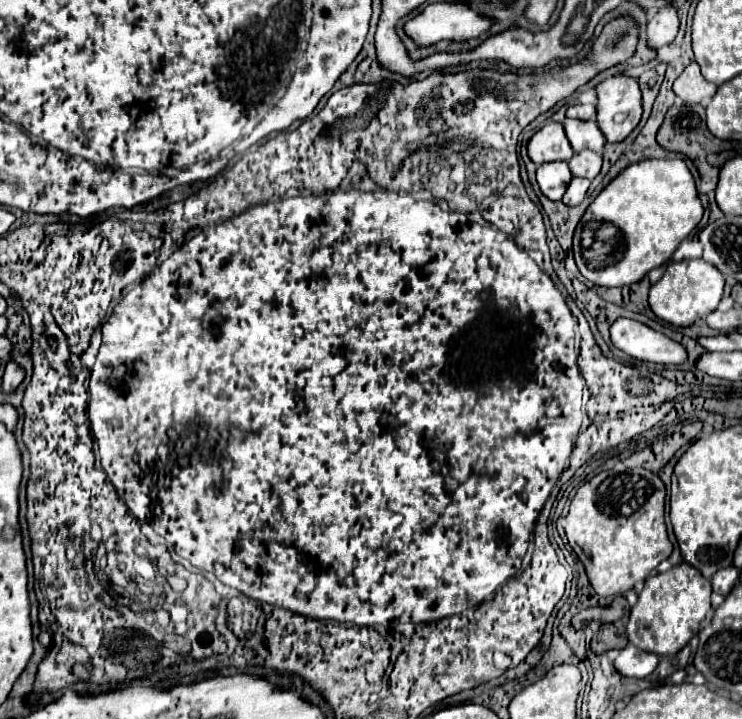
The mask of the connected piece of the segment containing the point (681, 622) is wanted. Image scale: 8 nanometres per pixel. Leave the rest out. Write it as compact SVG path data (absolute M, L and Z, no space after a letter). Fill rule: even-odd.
M680 563L666 573L650 575L642 593L638 595L636 605L632 607L630 621L626 625L630 643L656 655L678 653L700 631L702 619L710 611L710 593L710 581L688 563Z

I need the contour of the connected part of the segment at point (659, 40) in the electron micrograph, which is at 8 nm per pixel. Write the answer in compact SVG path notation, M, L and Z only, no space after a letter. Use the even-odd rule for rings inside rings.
M666 5L658 9L648 21L648 43L654 49L668 45L674 41L680 29L680 11L674 5Z

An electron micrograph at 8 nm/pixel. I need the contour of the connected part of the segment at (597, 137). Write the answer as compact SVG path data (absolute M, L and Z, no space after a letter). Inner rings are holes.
M564 119L564 129L574 153L590 149L602 153L606 137L598 129L596 121L578 121L578 119Z

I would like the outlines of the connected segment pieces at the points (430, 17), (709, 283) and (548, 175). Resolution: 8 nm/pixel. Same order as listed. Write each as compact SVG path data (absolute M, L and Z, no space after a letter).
M434 3L418 17L406 23L406 33L420 45L432 45L440 39L470 39L490 27L486 17L478 17L462 3Z
M686 259L686 261L672 261L668 263L666 273L658 283L652 285L650 289L650 307L656 317L670 325L678 327L688 327L696 319L706 317L712 313L724 293L724 277L722 273L712 265L706 263L704 259Z
M560 161L560 163L544 163L536 169L536 179L540 185L540 191L552 199L552 201L560 201L562 195L566 193L566 187L572 179L568 163Z

